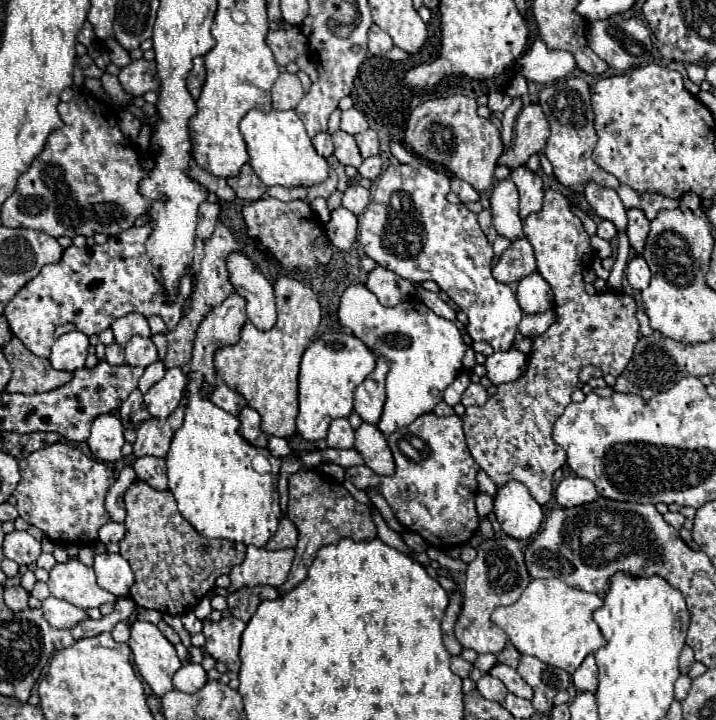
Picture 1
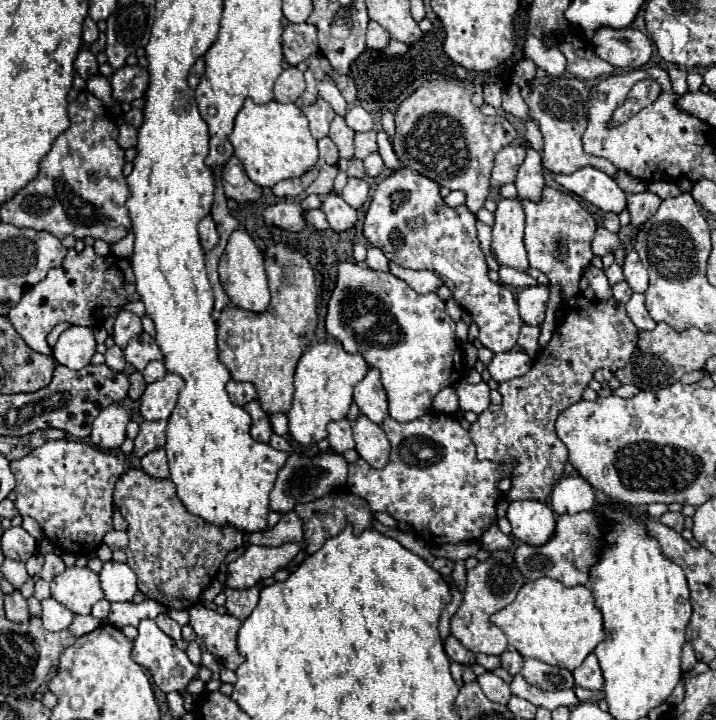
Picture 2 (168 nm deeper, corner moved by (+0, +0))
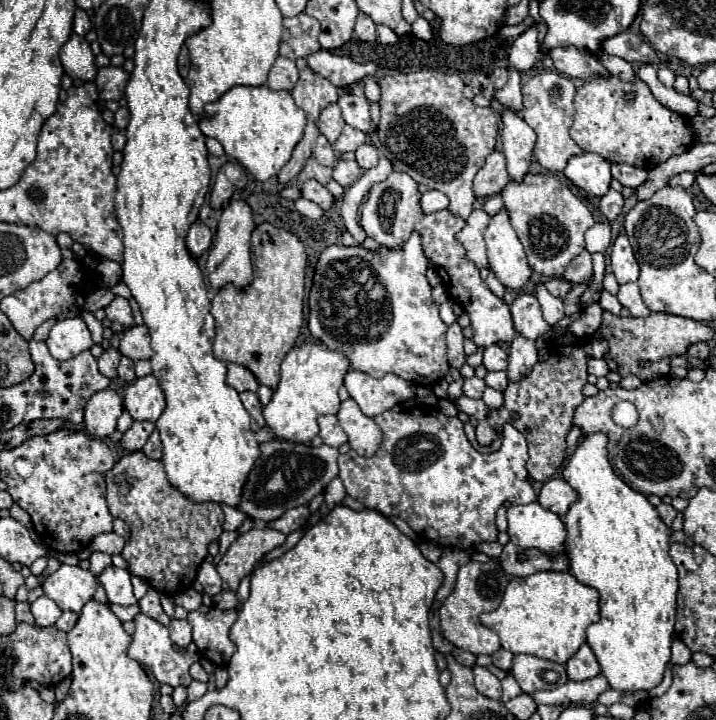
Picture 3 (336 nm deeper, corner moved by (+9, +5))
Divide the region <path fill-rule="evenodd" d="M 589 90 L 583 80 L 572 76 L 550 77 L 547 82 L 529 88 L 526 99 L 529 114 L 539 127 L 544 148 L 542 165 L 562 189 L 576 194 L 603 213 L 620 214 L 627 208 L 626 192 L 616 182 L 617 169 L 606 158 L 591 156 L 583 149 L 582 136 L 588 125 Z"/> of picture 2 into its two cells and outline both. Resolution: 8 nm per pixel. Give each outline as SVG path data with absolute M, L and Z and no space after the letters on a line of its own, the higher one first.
M572 76L550 77L547 82L529 88L526 99L529 114L539 127L544 148L542 150L542 165L551 174L573 174L580 168L591 166L602 170L616 179L617 169L606 158L591 156L583 149L582 136L588 125L587 102L589 90L583 80Z
M587 166L573 174L553 174L552 178L562 189L576 194L603 213L620 214L627 208L626 192L602 170Z

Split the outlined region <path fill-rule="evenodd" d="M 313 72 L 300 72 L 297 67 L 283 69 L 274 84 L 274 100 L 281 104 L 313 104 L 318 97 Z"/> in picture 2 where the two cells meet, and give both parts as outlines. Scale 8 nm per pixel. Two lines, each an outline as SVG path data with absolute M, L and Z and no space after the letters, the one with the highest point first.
M290 66L283 69L274 84L274 100L281 104L299 103L306 82L304 73L297 67Z
M307 70L304 72L304 79L306 82L305 91L303 91L303 95L300 97L299 104L308 105L313 104L318 97L316 80L313 77L313 72L311 70Z

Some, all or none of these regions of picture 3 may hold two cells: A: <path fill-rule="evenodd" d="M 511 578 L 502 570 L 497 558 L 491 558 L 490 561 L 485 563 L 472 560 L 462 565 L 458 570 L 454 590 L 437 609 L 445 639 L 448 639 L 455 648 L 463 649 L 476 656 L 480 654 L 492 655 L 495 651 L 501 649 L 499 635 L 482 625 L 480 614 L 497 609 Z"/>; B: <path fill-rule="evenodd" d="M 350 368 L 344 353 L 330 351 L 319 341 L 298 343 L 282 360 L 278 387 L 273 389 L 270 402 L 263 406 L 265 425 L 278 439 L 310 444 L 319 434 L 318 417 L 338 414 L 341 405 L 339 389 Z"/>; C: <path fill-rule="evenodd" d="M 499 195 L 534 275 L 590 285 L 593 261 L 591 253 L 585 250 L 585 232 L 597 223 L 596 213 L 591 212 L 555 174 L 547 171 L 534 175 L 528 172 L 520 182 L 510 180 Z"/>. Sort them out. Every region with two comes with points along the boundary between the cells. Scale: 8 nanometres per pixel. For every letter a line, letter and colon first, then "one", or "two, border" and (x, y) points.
A: one
B: one
C: two, border (584, 250), (566, 266), (562, 274), (563, 277)

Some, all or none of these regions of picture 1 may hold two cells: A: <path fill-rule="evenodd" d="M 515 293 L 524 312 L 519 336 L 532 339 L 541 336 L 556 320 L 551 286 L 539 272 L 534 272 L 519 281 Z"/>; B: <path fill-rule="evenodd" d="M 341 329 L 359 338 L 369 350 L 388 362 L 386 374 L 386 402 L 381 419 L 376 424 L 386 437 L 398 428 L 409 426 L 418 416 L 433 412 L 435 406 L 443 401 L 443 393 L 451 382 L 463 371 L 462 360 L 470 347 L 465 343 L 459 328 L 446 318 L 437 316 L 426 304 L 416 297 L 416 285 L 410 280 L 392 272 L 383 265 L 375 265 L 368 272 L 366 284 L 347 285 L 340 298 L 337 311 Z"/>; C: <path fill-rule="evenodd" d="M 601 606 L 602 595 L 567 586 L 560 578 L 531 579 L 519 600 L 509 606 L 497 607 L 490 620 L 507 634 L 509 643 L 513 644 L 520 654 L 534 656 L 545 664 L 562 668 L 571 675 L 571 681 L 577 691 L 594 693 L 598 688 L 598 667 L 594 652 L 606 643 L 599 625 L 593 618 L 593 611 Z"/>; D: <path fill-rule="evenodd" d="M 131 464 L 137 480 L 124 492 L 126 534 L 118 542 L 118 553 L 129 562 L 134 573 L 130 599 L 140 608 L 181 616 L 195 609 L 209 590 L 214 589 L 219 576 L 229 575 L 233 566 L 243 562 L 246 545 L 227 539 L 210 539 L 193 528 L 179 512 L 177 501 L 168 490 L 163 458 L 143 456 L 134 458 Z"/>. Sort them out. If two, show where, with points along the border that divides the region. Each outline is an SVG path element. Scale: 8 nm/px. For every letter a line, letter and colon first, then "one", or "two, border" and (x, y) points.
A: two, border (553, 308), (550, 307), (538, 313), (524, 314)
B: two, border (366, 284), (382, 305), (390, 306), (402, 299), (415, 297)
C: two, border (593, 654), (589, 653), (571, 676)
D: two, border (137, 480), (146, 481), (156, 489), (167, 490)

